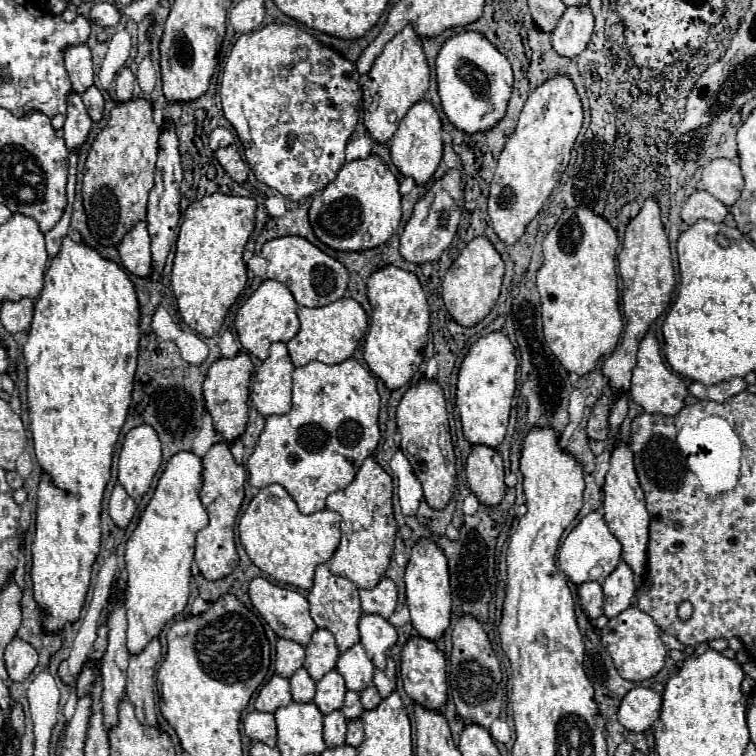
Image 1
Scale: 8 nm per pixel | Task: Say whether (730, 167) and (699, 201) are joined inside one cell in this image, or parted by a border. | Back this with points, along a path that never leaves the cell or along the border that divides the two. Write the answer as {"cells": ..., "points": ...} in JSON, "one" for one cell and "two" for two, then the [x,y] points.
{"cells":"two","points":[[697,190],[708,191],[709,193],[711,193],[711,195],[713,195],[713,197],[716,197],[719,201],[722,201],[728,208],[730,208]]}

